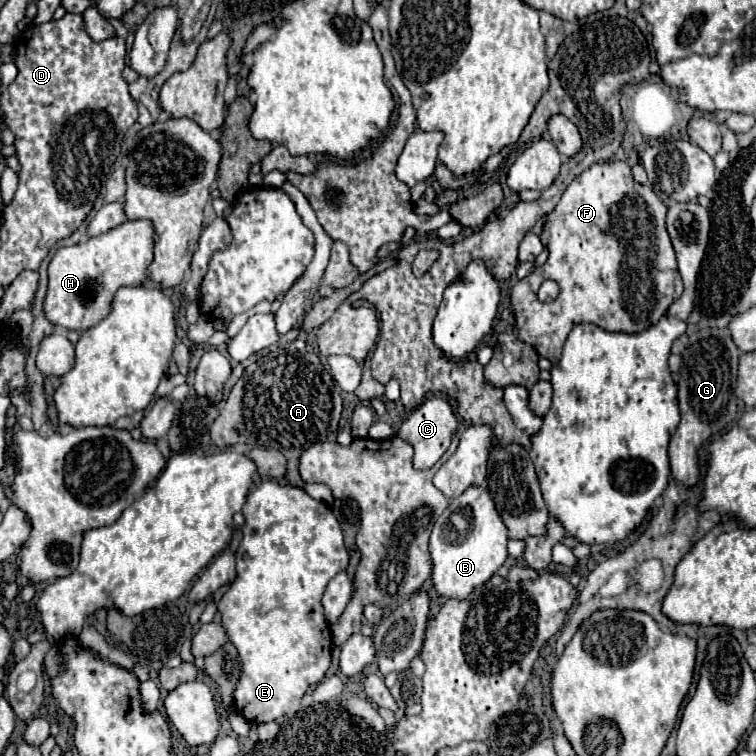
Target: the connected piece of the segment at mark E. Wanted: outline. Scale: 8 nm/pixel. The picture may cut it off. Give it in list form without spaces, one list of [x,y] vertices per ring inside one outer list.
[[[264,481],[248,495],[242,513],[246,525],[236,553],[238,579],[220,599],[218,611],[222,613],[222,625],[228,631],[228,637],[242,659],[242,677],[234,691],[236,707],[248,721],[268,723],[294,715],[300,709],[302,695],[310,685],[322,681],[332,663],[332,631],[322,611],[322,595],[326,583],[348,567],[350,555],[344,547],[340,523],[330,507],[312,499],[304,489]]]

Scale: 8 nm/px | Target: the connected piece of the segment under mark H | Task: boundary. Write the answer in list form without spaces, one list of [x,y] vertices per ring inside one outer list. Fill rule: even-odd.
[[[146,219],[126,221],[108,233],[90,237],[84,243],[56,251],[48,267],[48,293],[44,313],[60,327],[88,331],[108,313],[120,287],[142,285],[148,279],[148,265],[154,261],[154,225]]]

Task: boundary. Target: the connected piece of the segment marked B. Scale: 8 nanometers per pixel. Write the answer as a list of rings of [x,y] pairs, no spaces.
[[[468,487],[460,497],[452,499],[446,511],[436,519],[430,535],[432,581],[438,595],[464,599],[478,585],[486,583],[508,557],[508,531],[494,507],[488,487]]]

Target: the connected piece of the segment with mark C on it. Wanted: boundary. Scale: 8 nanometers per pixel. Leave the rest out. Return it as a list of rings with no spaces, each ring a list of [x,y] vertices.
[[[432,397],[432,399],[426,399],[418,409],[414,409],[410,413],[410,417],[398,427],[396,435],[414,447],[414,451],[416,451],[414,467],[416,469],[430,469],[446,453],[452,437],[460,431],[460,427],[462,427],[462,423],[454,415],[450,401],[444,397]]]

